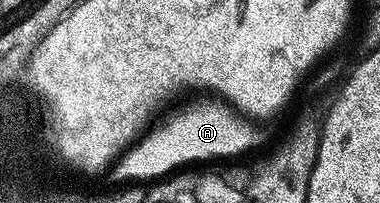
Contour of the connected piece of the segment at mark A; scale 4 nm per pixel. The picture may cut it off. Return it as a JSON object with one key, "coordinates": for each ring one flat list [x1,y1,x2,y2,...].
{"coordinates":[[206,99,204,103,198,103,188,107,185,111,174,114,164,125,155,126,149,130,140,140,136,141,129,149,122,154,111,168,110,176,118,182,118,185,131,185,137,183,150,183,161,180,182,168,191,166,190,163,200,161,212,161,214,159,228,159,238,157,246,152,250,153,260,148,266,141,263,133,256,129,247,118,242,117,235,110,230,108,223,101]]}

